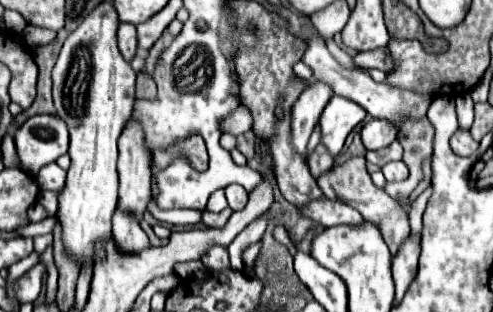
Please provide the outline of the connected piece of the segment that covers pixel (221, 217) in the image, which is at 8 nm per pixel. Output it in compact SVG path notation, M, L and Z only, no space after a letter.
M230 207L225 208L222 214L214 214L214 212L208 212L208 210L202 210L202 224L208 226L208 228L220 228L228 222L232 210Z

